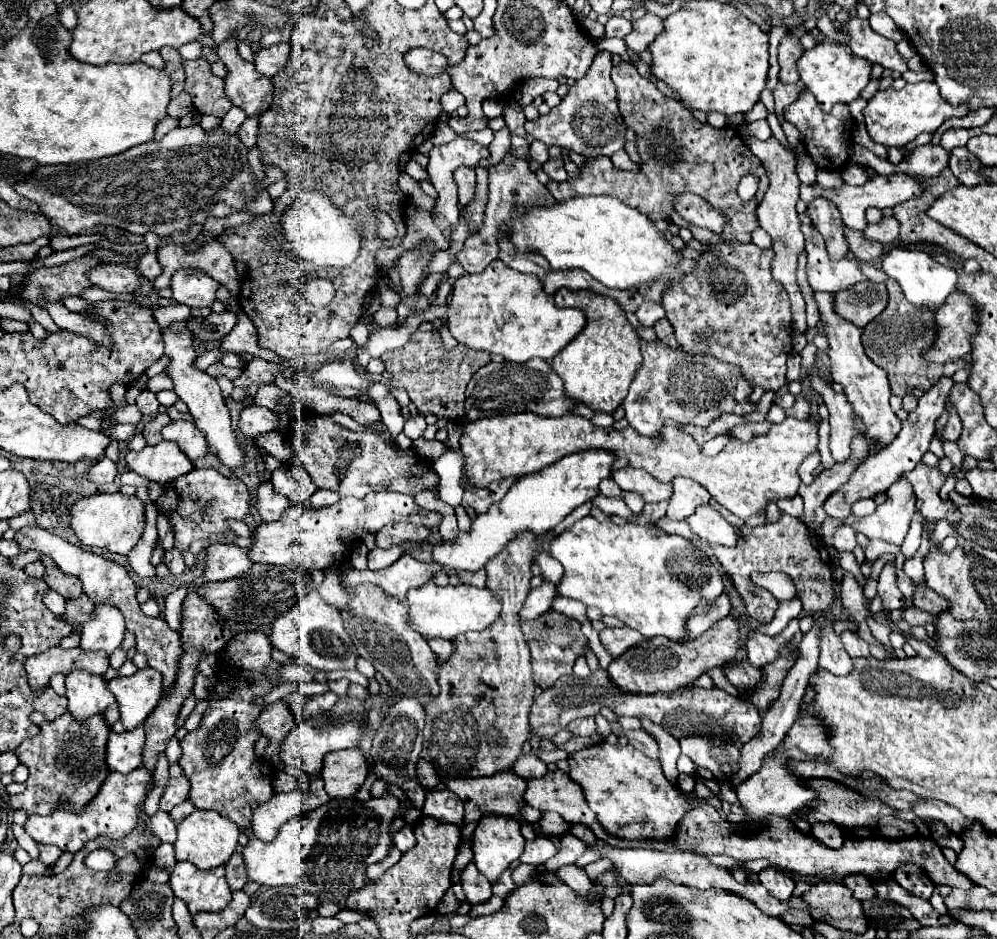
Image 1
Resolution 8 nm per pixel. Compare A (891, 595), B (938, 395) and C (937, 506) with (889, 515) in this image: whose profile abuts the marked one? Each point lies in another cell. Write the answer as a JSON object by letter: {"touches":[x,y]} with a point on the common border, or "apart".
{"A":"apart","B":{"touches":[838,518]},"C":{"touches":[913,490]}}

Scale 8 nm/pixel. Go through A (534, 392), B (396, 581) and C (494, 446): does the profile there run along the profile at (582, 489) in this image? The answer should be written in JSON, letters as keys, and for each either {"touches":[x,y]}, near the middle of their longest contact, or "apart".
{"A":"apart","B":{"touches":[440,564]},"C":{"touches":[565,457]}}

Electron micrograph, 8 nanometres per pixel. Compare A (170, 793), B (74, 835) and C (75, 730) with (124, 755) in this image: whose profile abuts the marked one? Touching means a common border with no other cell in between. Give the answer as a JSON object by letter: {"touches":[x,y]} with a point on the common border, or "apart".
{"A":"apart","B":{"touches":[126,773]},"C":{"touches":[105,753]}}

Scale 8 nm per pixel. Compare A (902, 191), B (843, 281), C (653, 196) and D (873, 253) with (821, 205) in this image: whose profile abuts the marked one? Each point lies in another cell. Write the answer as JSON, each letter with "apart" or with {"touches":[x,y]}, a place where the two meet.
{"A":{"touches":[833,203]},"B":{"touches":[825,244]},"C":"apart","D":{"touches":[845,238]}}

